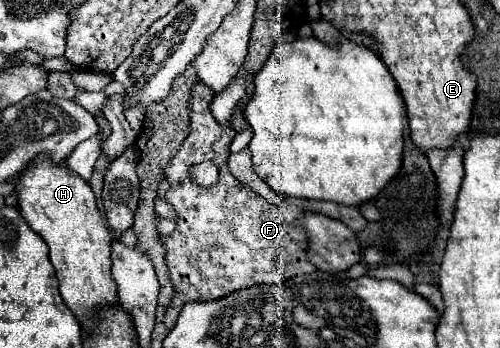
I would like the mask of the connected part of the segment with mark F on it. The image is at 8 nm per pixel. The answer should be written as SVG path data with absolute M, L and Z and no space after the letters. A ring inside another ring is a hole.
M197 83L193 87L193 99L191 99L191 133L185 139L183 147L179 149L177 157L171 159L171 163L165 169L165 177L171 183L171 189L167 193L167 203L173 205L175 213L177 213L177 227L171 233L171 237L165 237L165 251L167 251L167 271L173 283L173 299L165 311L165 327L171 331L171 327L177 321L177 315L181 311L181 307L187 301L211 301L211 299L219 299L225 297L227 293L235 291L235 289L243 289L243 287L253 287L253 285L261 285L261 283L279 283L285 281L289 277L301 275L301 273L311 273L315 271L315 267L307 261L305 257L305 235L299 233L299 229L295 231L295 227L291 225L301 213L303 209L297 207L295 203L279 203L273 205L265 199L261 199L251 187L239 183L225 167L227 157L229 157L229 145L235 137L235 131L229 125L219 125L211 111L213 93L207 85ZM204 161L214 163L220 170L219 181L211 187L201 187L199 183L195 183L190 177L190 168L195 164ZM285 249L291 257L291 263L287 263L283 269L279 269L277 263L277 253Z

